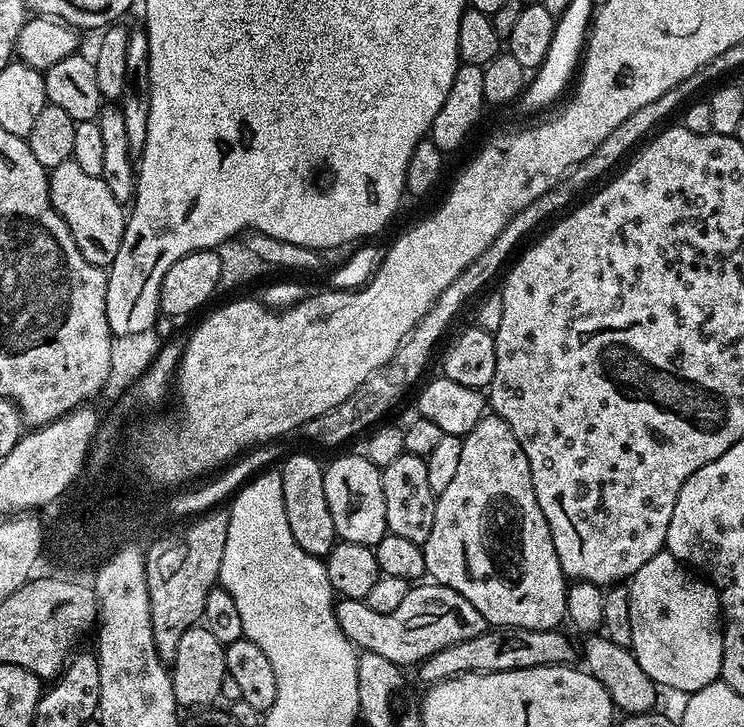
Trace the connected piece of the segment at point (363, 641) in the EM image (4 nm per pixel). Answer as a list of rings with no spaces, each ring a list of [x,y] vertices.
[[[420,582],[409,587],[406,598],[398,605],[398,610],[390,610],[390,614],[378,614],[378,610],[370,610],[362,600],[346,600],[346,638],[357,649],[373,652],[382,658],[390,658],[390,662],[401,666],[418,666],[426,658],[438,654],[446,646],[454,646],[458,642],[466,642],[466,638],[478,638],[478,634],[488,631],[487,620],[454,590],[435,582]]]

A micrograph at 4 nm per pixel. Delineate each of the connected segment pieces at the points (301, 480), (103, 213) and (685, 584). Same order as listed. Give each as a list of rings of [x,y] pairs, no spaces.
[[[292,456],[279,465],[278,471],[282,478],[282,506],[286,506],[286,522],[290,524],[290,534],[294,534],[294,542],[306,550],[306,554],[327,558],[330,550],[338,542],[334,518],[330,518],[330,508],[326,506],[326,492],[324,490],[323,463],[319,464],[312,456]]]
[[[69,159],[51,169],[48,178],[48,202],[51,211],[57,212],[66,222],[72,235],[72,244],[86,258],[86,262],[97,266],[108,266],[118,254],[118,246],[124,240],[126,208],[110,194],[110,186],[103,176],[86,174],[78,162]]]
[[[667,550],[654,554],[642,570],[630,578],[627,585],[630,598],[630,626],[632,627],[632,652],[638,666],[646,670],[648,677],[661,689],[673,688],[676,692],[691,694],[720,680],[724,626],[720,610],[720,596],[713,584],[689,570]]]

